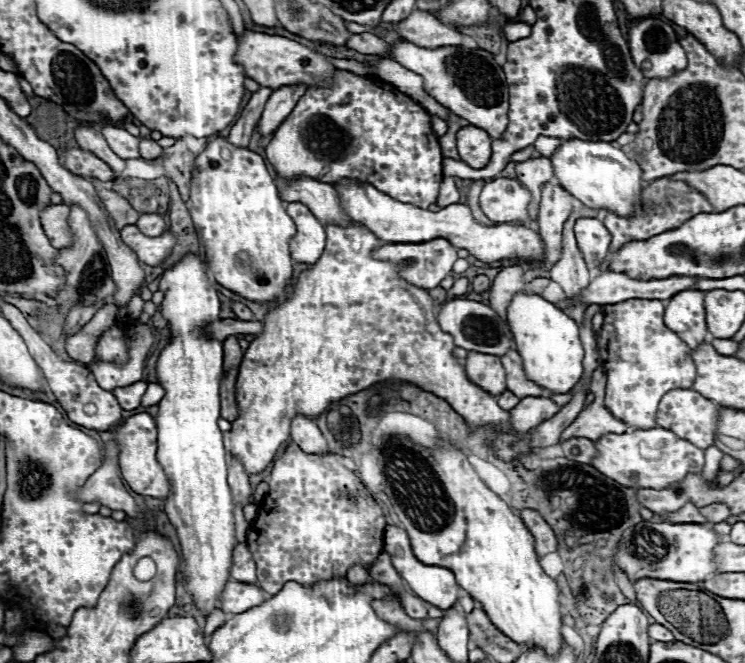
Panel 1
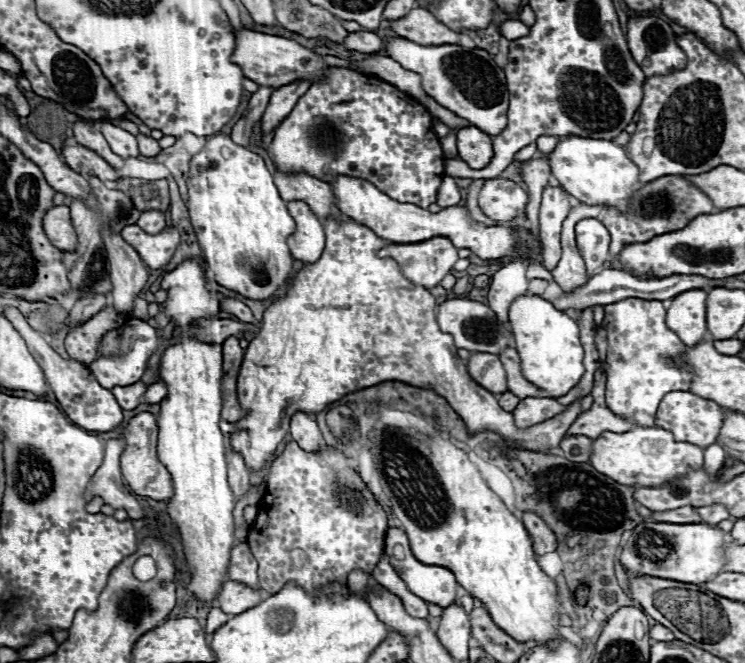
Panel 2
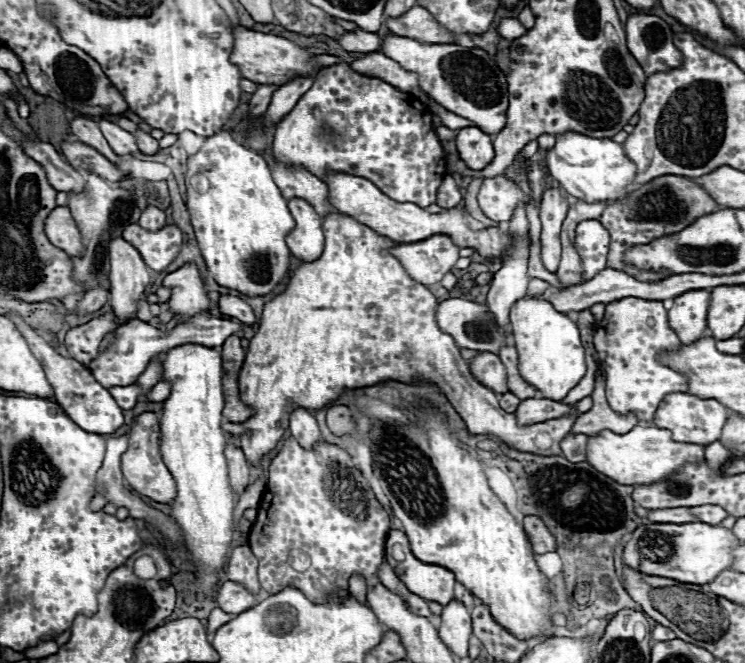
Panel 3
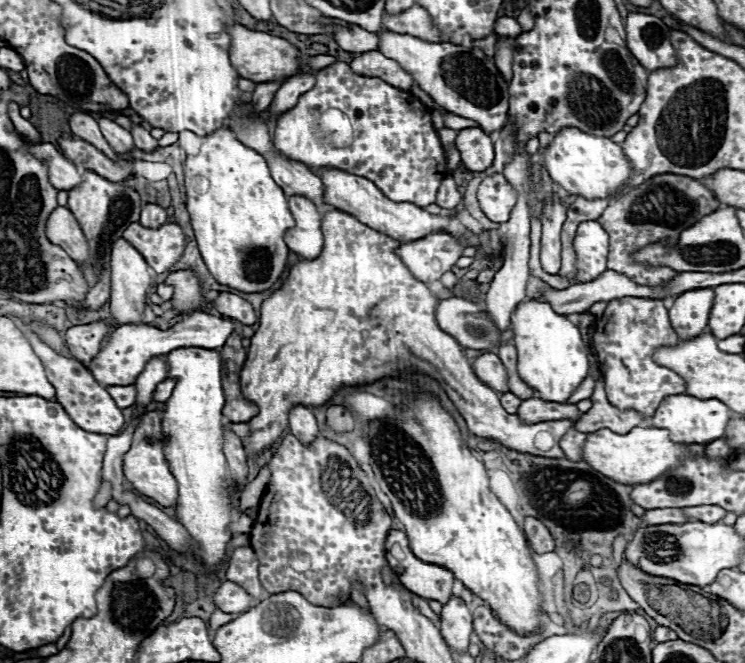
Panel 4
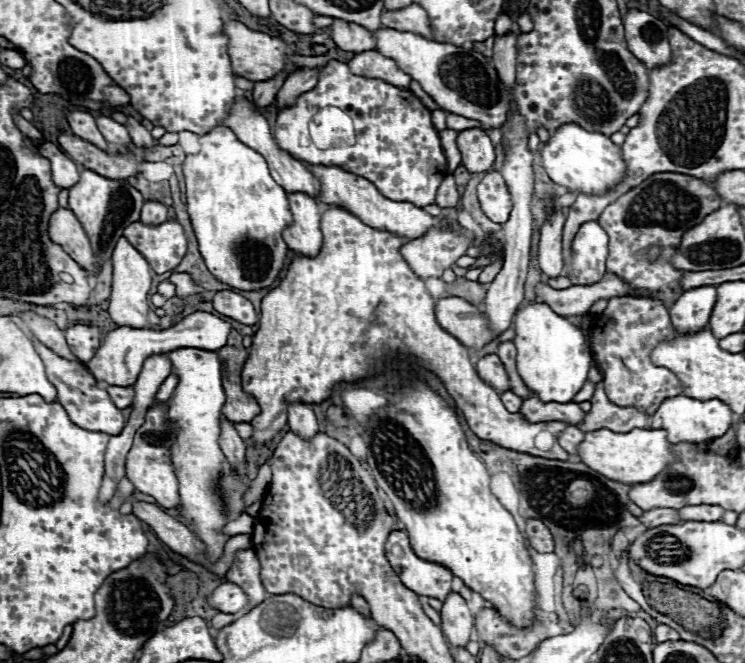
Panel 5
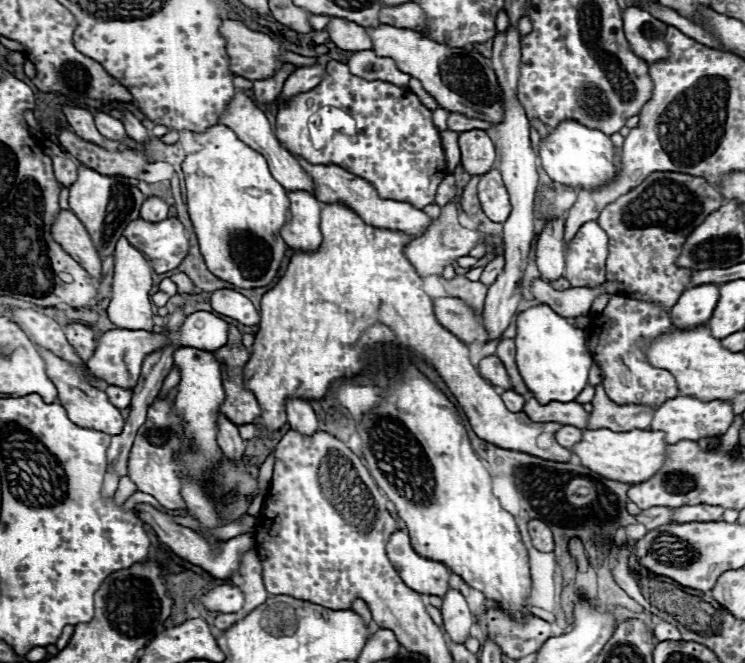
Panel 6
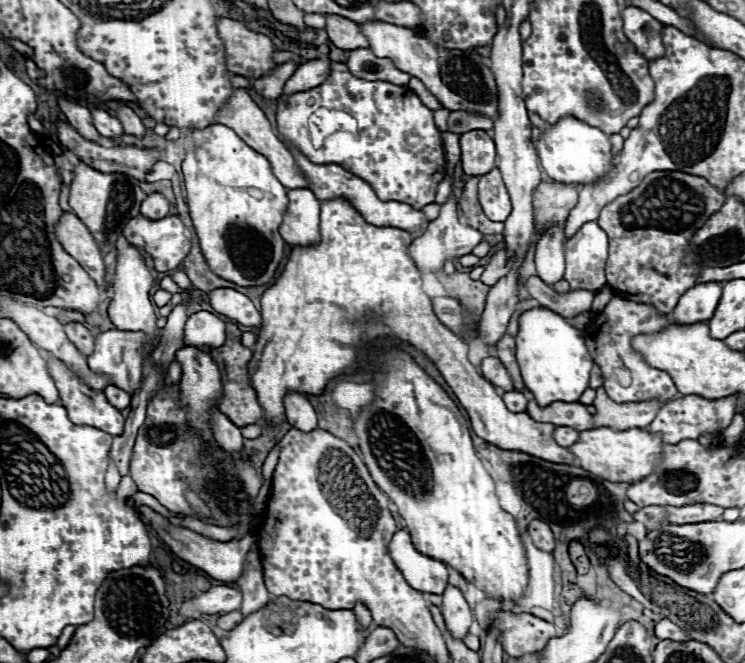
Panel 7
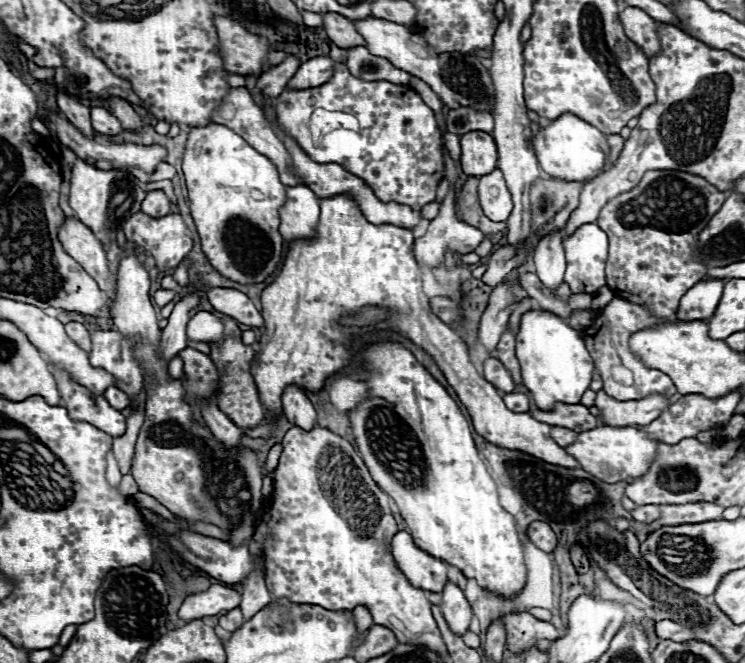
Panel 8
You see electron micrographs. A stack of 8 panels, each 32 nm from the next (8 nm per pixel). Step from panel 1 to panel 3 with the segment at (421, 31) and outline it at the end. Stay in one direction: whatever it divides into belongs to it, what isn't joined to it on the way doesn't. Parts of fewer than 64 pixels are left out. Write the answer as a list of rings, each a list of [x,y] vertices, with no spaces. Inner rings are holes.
[[[422,6],[410,8],[410,12],[396,16],[396,18],[384,18],[390,32],[400,36],[410,36],[420,42],[428,44],[450,44],[454,42],[454,36],[446,32],[436,20],[430,16],[430,12]]]

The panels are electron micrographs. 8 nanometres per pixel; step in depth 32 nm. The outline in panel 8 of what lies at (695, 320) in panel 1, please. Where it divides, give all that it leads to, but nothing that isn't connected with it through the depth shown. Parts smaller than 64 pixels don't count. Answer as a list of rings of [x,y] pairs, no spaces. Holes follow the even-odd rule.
[[[700,280],[680,300],[678,320],[706,320],[714,314],[726,280]]]

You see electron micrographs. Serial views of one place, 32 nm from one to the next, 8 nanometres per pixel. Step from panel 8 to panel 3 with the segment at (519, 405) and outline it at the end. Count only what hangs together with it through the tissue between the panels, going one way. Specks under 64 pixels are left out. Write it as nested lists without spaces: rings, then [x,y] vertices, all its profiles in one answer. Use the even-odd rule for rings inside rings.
[[[512,392],[500,394],[500,406],[502,406],[506,412],[516,412],[518,404],[520,404],[520,398],[516,398]]]

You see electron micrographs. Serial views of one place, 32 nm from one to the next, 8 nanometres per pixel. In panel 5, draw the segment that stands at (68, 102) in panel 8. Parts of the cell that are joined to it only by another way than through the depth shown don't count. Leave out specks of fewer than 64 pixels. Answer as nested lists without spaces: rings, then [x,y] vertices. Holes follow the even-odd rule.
[[[68,110],[66,118],[68,118],[70,128],[72,128],[72,132],[76,136],[80,136],[86,142],[92,142],[94,146],[98,146],[98,148],[102,148],[106,152],[110,152],[104,136],[100,134],[100,130],[96,126],[96,120],[94,120],[94,116],[90,112],[86,112],[86,110]]]

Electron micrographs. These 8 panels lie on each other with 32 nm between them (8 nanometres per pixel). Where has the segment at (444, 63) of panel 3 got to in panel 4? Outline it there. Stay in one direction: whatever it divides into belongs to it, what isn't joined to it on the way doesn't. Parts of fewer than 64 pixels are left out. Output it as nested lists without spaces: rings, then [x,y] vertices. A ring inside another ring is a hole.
[[[380,30],[376,34],[380,38],[378,50],[384,56],[398,60],[398,64],[414,76],[414,80],[420,84],[420,88],[426,94],[430,94],[438,106],[442,106],[444,110],[454,112],[458,116],[476,120],[484,132],[494,132],[494,130],[504,128],[504,124],[508,120],[508,84],[502,80],[492,58],[488,58],[482,50],[464,48],[464,46],[456,46],[456,44],[448,44],[448,42],[442,42],[442,44],[440,42],[426,42],[426,40],[420,40],[416,36],[398,34],[398,32],[390,32],[390,30]]]

